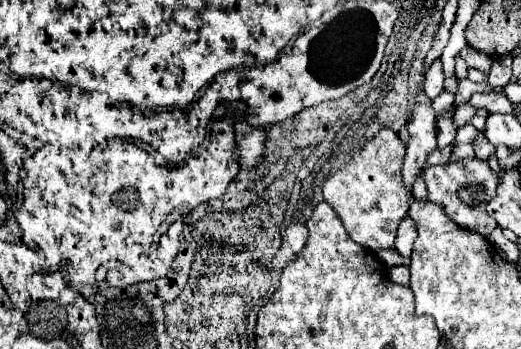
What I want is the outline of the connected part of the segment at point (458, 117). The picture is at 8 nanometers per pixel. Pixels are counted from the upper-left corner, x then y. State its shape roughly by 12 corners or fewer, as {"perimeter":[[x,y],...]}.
{"perimeter":[[470,104],[458,106],[454,112],[454,126],[468,124],[476,114]]}

